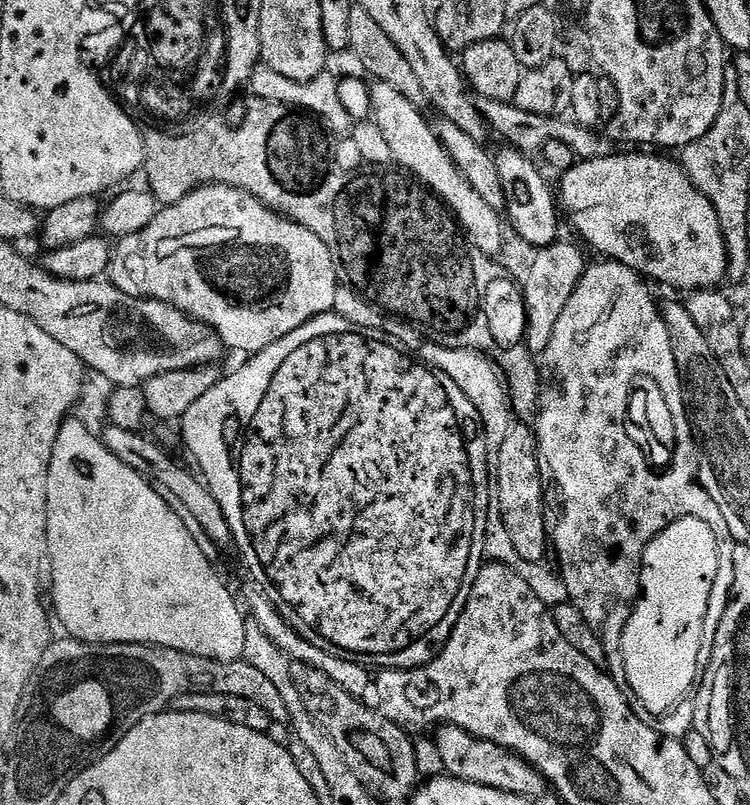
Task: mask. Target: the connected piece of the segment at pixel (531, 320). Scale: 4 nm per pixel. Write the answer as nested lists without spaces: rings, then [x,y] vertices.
[[[506,228],[503,232],[498,259],[505,268],[503,271],[519,285],[524,295],[527,310],[526,328],[532,328],[528,330],[532,332],[532,342],[529,342],[529,347],[535,355],[538,355],[546,350],[559,314],[586,269],[586,261],[584,262],[574,245],[564,240],[549,246],[534,246],[511,228]]]

